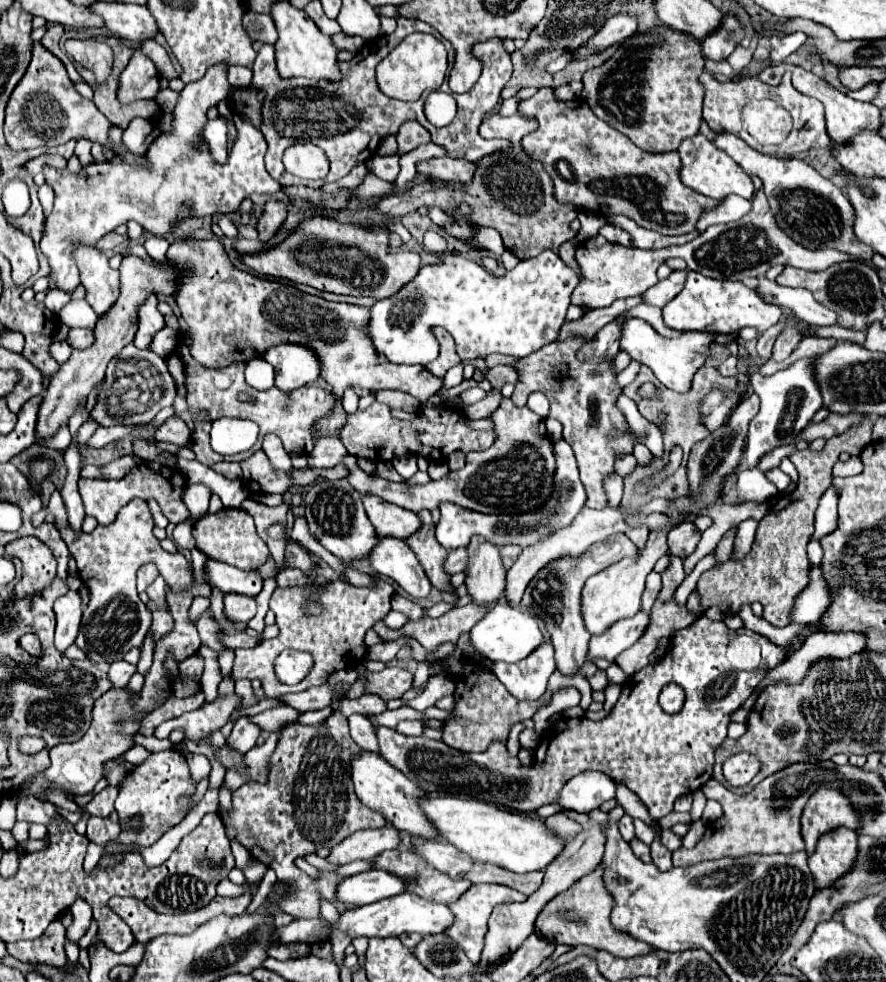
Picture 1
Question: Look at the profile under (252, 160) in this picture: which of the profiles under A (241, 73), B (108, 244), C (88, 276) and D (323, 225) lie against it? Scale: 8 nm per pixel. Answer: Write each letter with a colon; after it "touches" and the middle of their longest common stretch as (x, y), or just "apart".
A: touches (227, 77)
B: touches (103, 236)
C: touches (73, 257)
D: apart

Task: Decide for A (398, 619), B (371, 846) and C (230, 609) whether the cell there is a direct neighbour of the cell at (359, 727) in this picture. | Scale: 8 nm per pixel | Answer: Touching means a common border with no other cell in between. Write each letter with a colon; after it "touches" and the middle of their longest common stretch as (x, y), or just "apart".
A: apart
B: apart
C: apart

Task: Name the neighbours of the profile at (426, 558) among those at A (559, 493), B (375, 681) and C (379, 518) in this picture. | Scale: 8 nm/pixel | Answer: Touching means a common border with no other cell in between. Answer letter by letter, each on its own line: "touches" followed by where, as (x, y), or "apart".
A: touches (437, 539)
B: apart
C: touches (417, 529)

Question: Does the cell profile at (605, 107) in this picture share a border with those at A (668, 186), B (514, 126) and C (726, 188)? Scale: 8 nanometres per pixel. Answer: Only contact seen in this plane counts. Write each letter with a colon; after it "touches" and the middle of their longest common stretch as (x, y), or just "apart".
A: touches (622, 132)
B: apart
C: touches (686, 137)

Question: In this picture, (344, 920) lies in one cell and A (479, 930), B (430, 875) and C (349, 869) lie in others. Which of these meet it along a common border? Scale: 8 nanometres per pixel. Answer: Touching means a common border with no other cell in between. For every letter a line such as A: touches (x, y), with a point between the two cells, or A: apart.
A: touches (451, 921)
B: touches (425, 898)
C: apart

